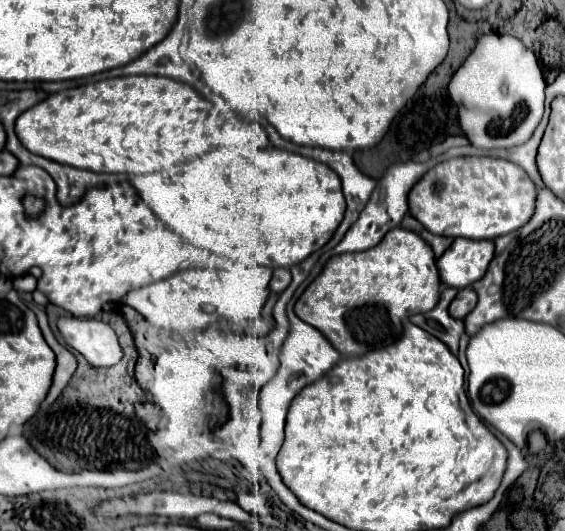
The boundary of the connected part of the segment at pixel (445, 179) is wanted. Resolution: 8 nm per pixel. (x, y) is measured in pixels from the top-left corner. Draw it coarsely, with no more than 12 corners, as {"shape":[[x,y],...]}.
{"shape":[[456,157],[408,193],[430,233],[496,239],[534,213],[514,163]]}

